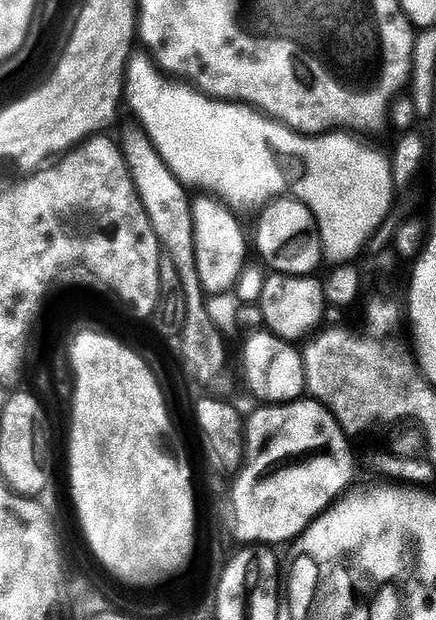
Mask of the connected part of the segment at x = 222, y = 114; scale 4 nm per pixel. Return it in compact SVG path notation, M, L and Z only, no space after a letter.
M147 53L133 54L128 60L128 69L124 72L124 94L126 103L132 106L132 111L136 114L136 119L141 123L143 134L147 135L148 140L156 147L156 151L162 157L162 161L166 161L166 165L174 173L174 177L179 183L184 184L189 189L195 189L200 193L215 195L221 203L232 208L237 213L243 211L259 212L267 203L271 203L273 199L296 199L302 205L306 205L306 209L310 209L310 213L314 217L314 221L320 230L320 240L324 246L325 256L341 255L339 258L344 261L356 261L356 258L365 254L368 243L372 236L379 232L384 222L388 219L388 214L394 210L396 200L395 183L392 180L392 160L386 154L375 151L368 143L363 143L361 136L356 133L347 131L329 131L326 135L303 135L300 131L290 129L285 123L279 123L276 119L271 119L265 115L263 111L257 111L255 107L248 106L247 103L230 103L226 99L212 99L211 96L205 95L203 91L197 91L191 83L187 81L177 81L175 78L169 77L165 72L161 71L156 65L156 60Z

